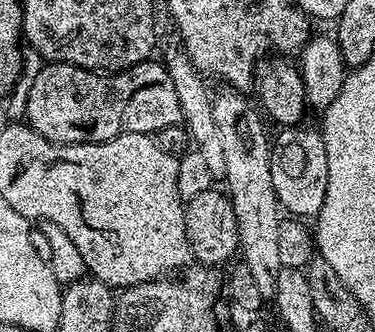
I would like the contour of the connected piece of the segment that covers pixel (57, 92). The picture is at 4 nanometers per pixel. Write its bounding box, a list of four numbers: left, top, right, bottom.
[24,59,182,145]

